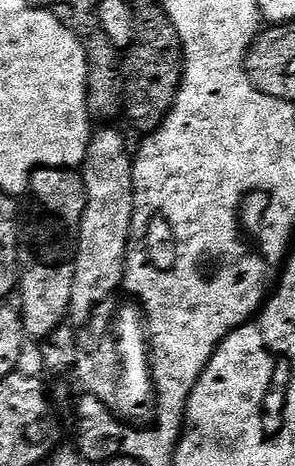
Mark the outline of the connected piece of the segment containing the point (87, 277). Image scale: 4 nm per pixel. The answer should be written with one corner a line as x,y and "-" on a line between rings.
115,129
97,130
90,136
82,175
87,189
87,209
80,225
75,278
72,281
69,319
82,327
103,301
112,298
124,282
130,229
134,217
133,162
126,156
124,137

